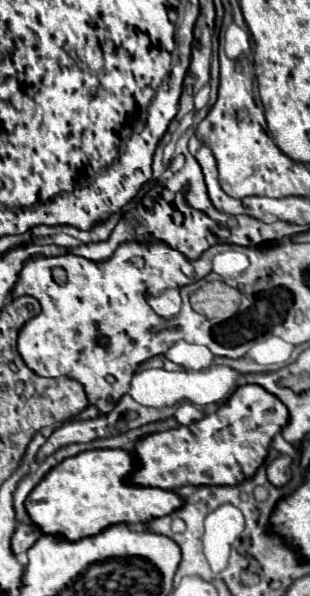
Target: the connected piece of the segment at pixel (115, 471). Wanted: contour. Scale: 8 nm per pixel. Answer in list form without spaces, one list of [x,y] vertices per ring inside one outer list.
[[[87,450],[77,456],[71,456],[57,464],[37,486],[35,490],[27,496],[25,508],[33,520],[35,526],[41,528],[43,534],[61,534],[67,540],[81,540],[87,536],[101,534],[113,524],[135,524],[135,522],[149,522],[151,518],[161,518],[167,514],[173,514],[183,506],[183,498],[177,492],[171,490],[161,490],[161,488],[147,488],[147,486],[137,486],[129,482],[131,472],[135,470],[137,462],[135,456],[127,450]]]

